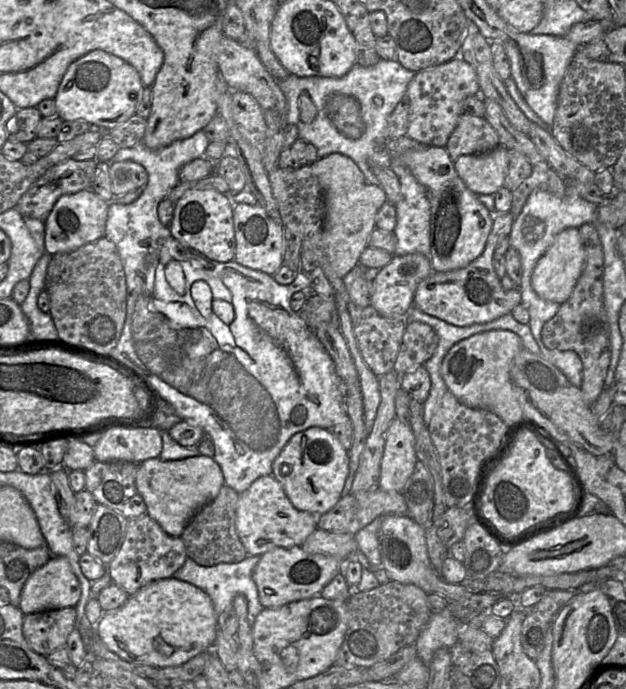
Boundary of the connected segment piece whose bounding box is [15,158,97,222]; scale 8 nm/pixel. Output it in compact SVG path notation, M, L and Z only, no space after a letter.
M72 158L52 166L23 194L15 208L24 218L35 218L45 222L61 196L91 189L96 167L96 159L77 161Z

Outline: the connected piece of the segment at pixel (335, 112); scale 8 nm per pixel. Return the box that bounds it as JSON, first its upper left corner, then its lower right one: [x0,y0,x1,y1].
[326,93,366,139]

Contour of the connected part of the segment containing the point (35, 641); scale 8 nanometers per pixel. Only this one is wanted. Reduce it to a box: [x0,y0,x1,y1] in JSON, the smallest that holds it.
[23,607,76,657]

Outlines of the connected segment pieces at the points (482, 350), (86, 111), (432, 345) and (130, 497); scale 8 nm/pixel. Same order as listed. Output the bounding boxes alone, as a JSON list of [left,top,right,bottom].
[[441,330,523,425],[54,50,144,131],[393,323,439,376],[85,461,146,519]]

